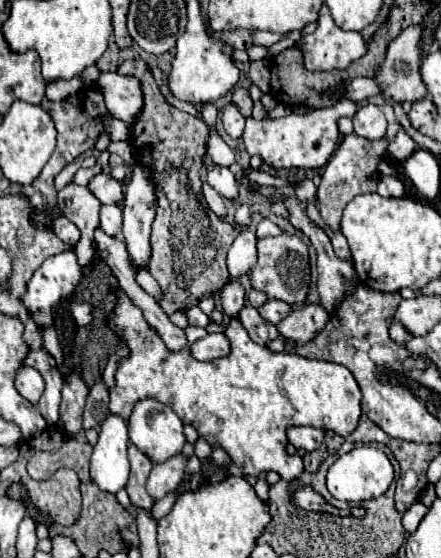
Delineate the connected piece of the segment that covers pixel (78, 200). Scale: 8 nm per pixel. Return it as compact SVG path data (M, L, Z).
M68 184L62 192L58 192L58 204L62 204L62 214L78 226L82 232L80 242L76 244L78 260L86 266L92 260L92 240L94 230L100 222L100 200L86 188L78 184Z

